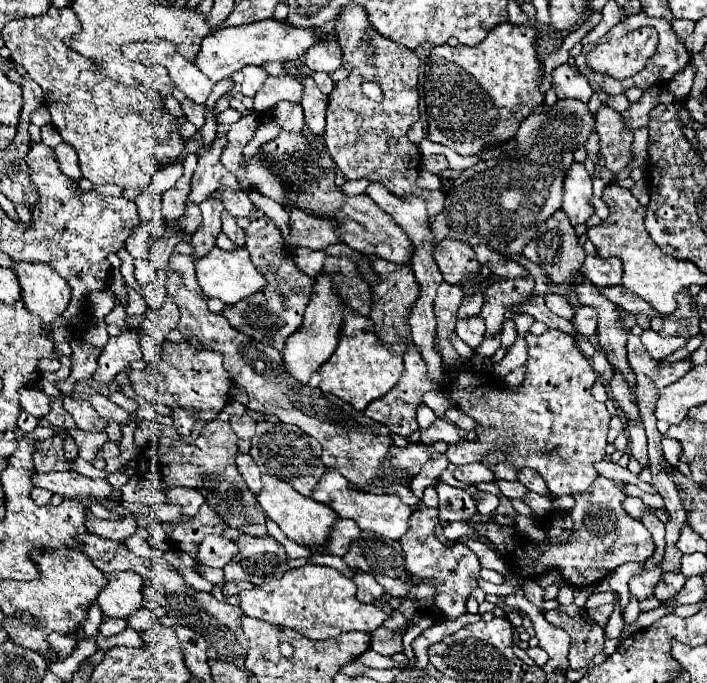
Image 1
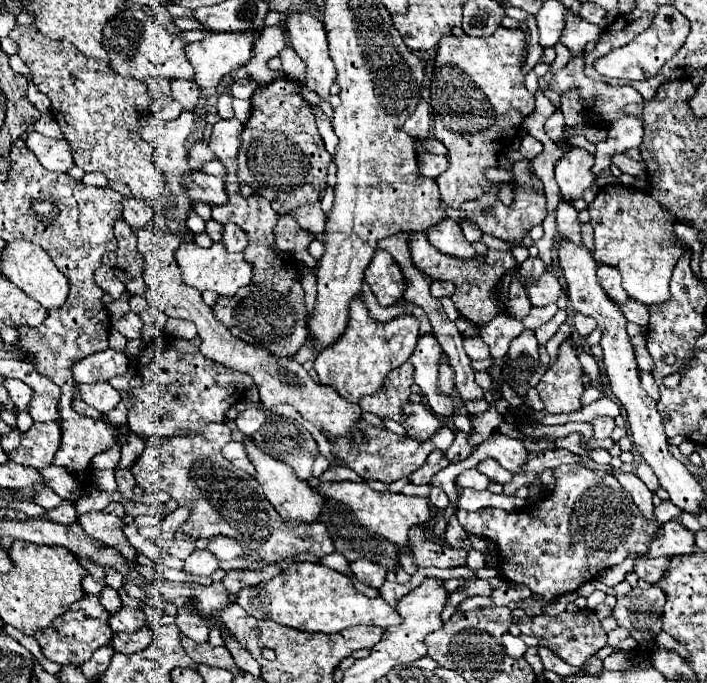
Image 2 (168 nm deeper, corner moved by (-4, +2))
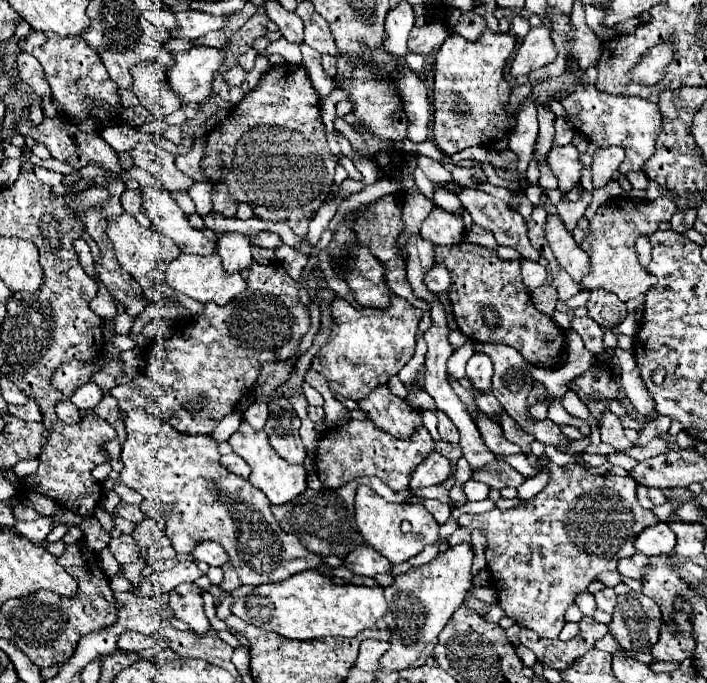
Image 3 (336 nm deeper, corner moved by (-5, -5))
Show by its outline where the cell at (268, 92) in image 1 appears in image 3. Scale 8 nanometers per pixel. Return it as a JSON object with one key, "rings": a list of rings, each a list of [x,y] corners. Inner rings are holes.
{"rings":[[[234,66],[234,68],[230,68],[230,70],[224,74],[226,82],[232,84],[232,86],[240,86],[240,84],[244,82],[244,76],[246,76],[246,72],[244,72],[244,68],[240,68],[240,66]]]}

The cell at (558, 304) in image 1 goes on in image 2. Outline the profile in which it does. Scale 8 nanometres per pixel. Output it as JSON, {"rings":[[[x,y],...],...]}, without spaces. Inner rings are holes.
{"rings":[[[547,269],[549,273],[543,273],[535,283],[527,285],[527,293],[529,293],[529,301],[533,307],[543,307],[547,303],[553,303],[559,299],[559,291],[561,285],[557,281],[557,275],[553,273],[553,269]]]}

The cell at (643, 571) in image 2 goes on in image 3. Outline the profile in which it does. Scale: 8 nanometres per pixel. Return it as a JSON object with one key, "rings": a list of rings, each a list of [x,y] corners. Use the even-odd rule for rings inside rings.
{"rings":[[[640,552],[634,554],[634,558],[626,558],[618,564],[618,572],[622,576],[628,576],[628,578],[634,578],[634,580],[642,580],[642,572],[646,570],[646,564],[648,564],[648,558],[642,556]]]}

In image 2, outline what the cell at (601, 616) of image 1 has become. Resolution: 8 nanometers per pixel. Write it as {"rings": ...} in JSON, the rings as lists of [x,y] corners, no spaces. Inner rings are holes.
{"rings":[[[607,595],[607,599],[605,599],[597,609],[595,609],[595,613],[597,613],[599,619],[605,619],[605,617],[611,615],[613,607],[615,607],[615,595]]]}

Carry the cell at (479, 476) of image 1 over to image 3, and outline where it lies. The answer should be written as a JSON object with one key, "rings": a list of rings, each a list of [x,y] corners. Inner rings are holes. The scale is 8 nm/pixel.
{"rings":[[[468,480],[462,488],[464,488],[464,494],[466,494],[466,498],[468,498],[470,502],[486,500],[486,498],[488,498],[488,492],[490,492],[490,488],[488,488],[486,484],[476,482],[476,480]]]}

